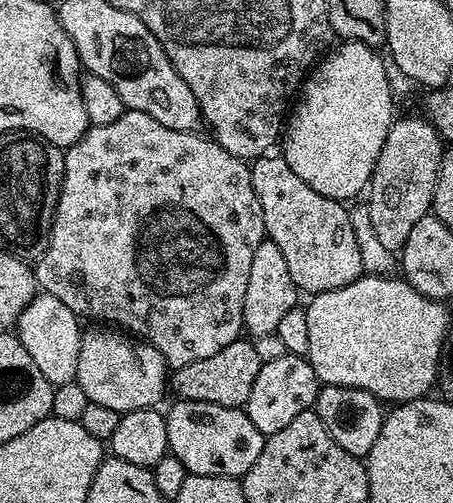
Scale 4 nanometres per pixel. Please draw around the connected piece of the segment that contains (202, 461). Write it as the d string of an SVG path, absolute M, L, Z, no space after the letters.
M179 399L173 403L164 412L170 443L169 455L177 458L186 467L187 473L241 478L248 470L252 470L252 462L260 458L266 437L256 430L256 426L252 426L242 408Z

